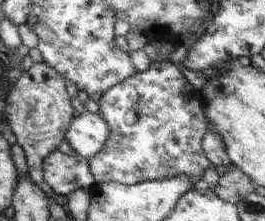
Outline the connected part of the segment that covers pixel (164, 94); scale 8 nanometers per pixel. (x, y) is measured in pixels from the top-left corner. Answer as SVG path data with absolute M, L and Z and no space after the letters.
M169 60L155 61L147 71L135 72L124 82L110 87L97 103L98 113L109 124L110 138L103 149L89 160L96 184L119 182L134 186L139 182L188 175L198 186L203 186L203 175L212 164L203 149L205 133L210 130L210 125L201 107L200 95L177 69L177 64Z

